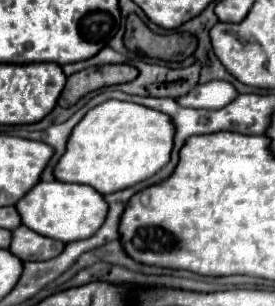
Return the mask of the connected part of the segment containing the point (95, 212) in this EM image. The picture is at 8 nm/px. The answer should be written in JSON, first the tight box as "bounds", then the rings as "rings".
{"bounds":[16,182,106,244],"rings":[[[38,182],[22,200],[18,200],[16,210],[26,228],[60,240],[64,244],[90,238],[106,218],[106,202],[92,186],[84,184],[66,184],[66,182]]]}

